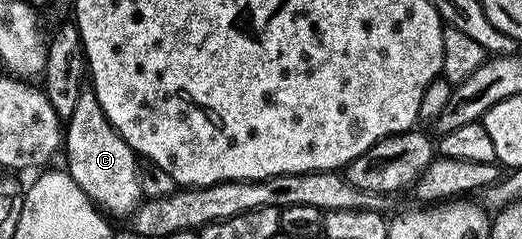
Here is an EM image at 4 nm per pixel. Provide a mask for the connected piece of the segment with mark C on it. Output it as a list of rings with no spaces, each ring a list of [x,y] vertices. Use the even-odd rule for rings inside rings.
[[[95,92],[81,93],[78,108],[74,108],[74,116],[67,121],[66,154],[67,152],[68,175],[76,181],[78,188],[82,188],[82,192],[86,192],[88,199],[113,219],[131,219],[136,209],[142,205],[142,166],[130,144],[122,140],[122,136],[110,124],[106,112],[102,112],[102,104],[98,102]]]

